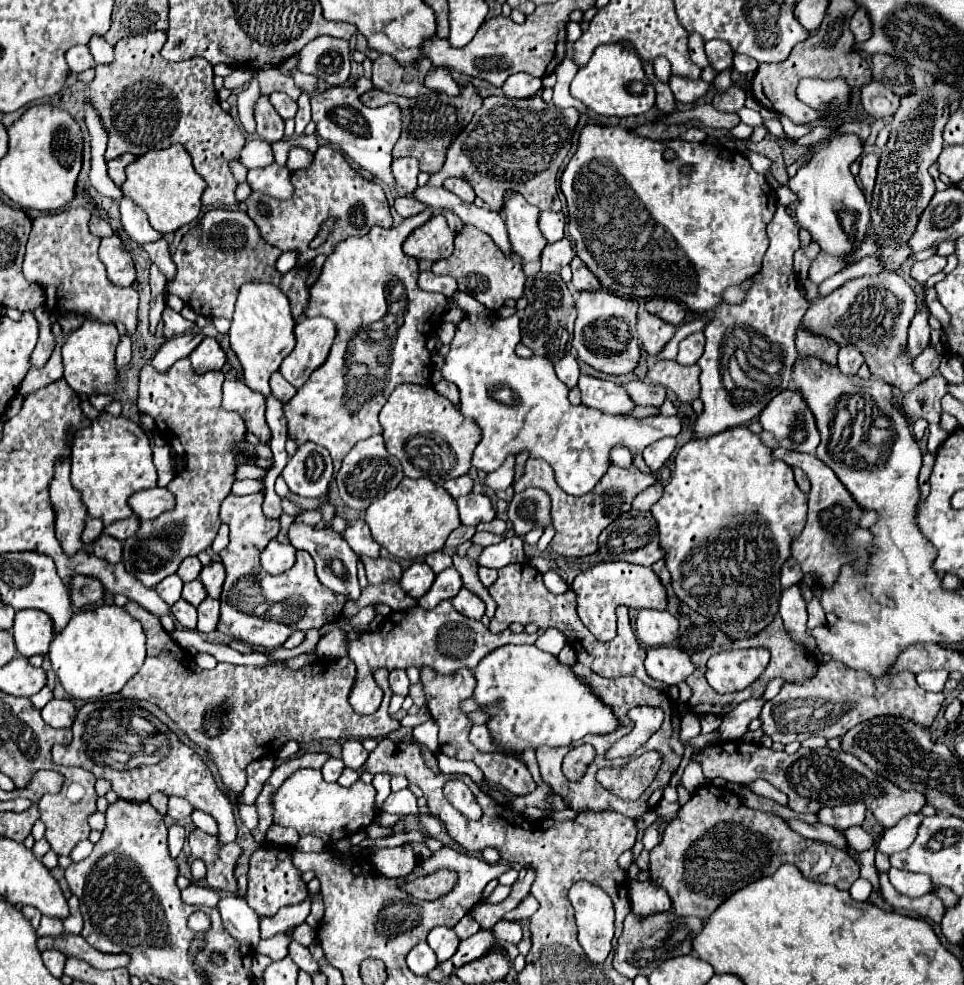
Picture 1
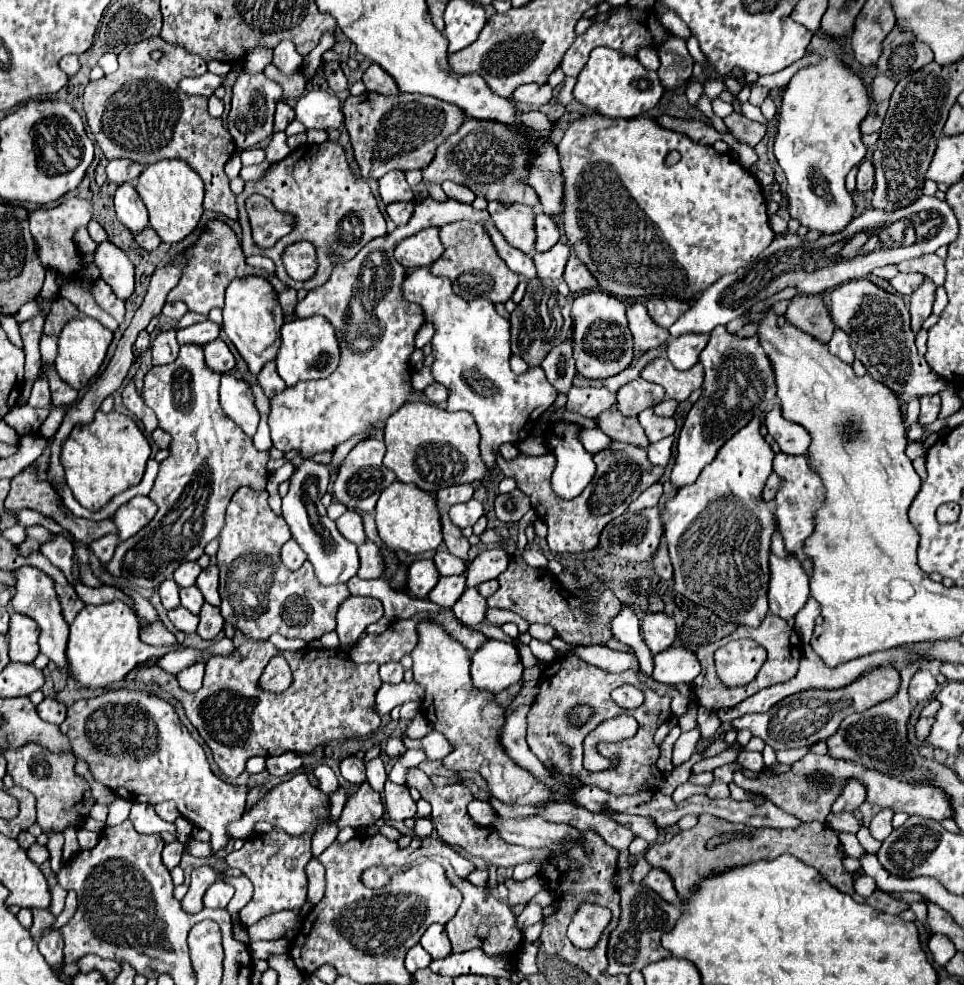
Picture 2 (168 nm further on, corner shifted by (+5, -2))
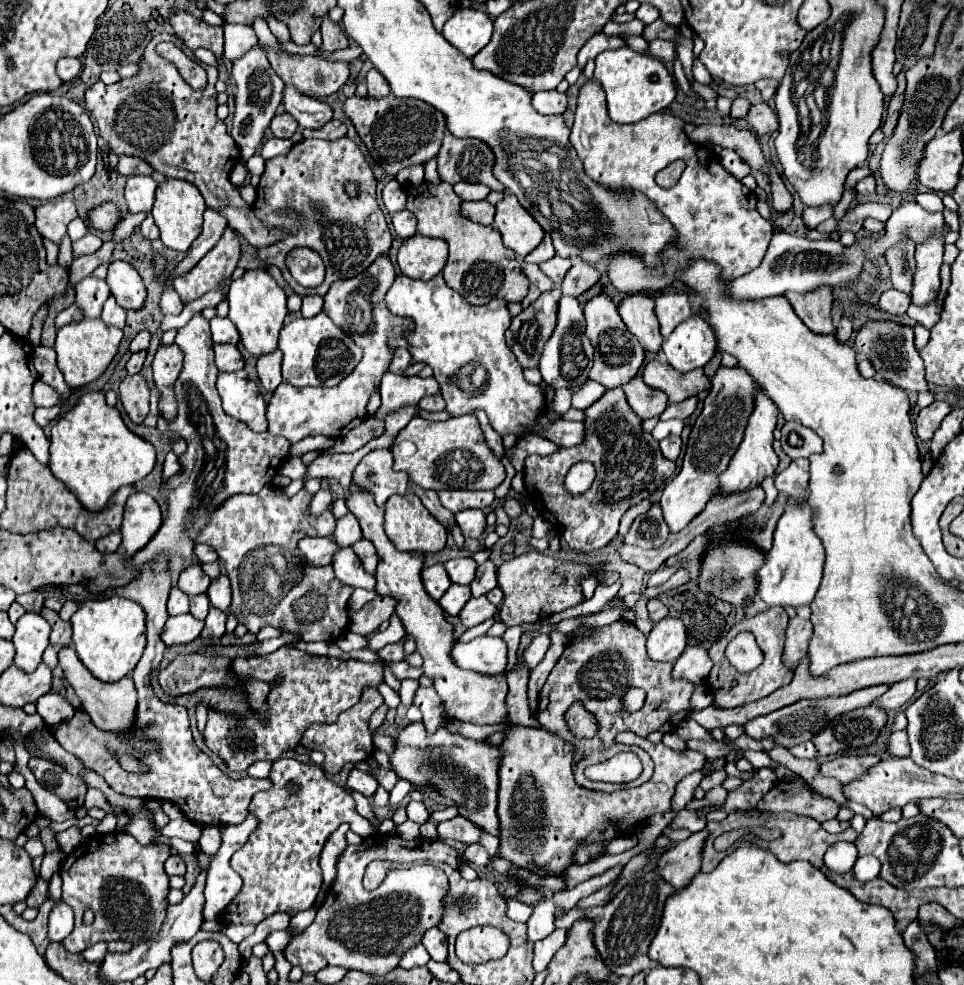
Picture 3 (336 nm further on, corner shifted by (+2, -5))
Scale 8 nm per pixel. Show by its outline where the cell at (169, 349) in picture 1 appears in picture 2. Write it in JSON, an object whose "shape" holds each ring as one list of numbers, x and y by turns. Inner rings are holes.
{"shape":[[206,319,204,323,196,323,196,325,190,325,186,329,180,329,178,331,178,341,180,341,180,345,182,343,200,343,200,345,206,345,206,343,218,339,220,329,222,329,220,323,214,323,214,321]]}

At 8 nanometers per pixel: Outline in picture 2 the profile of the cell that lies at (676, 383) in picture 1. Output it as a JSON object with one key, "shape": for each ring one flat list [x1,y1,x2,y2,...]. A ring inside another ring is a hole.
{"shape":[[656,357,640,371,640,377,650,383,662,385,670,399,686,401,694,389,702,387,704,373,700,363,696,363,688,371,678,371,674,369,674,365,670,365,670,361]]}

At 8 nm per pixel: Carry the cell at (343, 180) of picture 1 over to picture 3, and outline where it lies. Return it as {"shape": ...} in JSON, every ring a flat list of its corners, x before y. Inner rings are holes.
{"shape":[[347,136,327,142,327,140,301,140,293,144,291,152,285,156,275,156,273,160,265,162,265,172,257,186,257,200,251,206,253,214,267,226,267,228,281,228,287,230,289,236,271,244,271,248,257,250,257,256,263,264,275,264,281,272,285,282,299,294,309,296,317,294,323,296,335,280,351,278,361,272,381,254,391,248,391,232,387,228,385,216,375,198,375,178,365,162,359,146,349,140],[357,184,357,196,349,196,345,186],[279,208,295,208,301,212,303,220,295,222,291,218,281,216],[295,246,309,246,321,254,327,274,321,290,307,290,299,286,287,266,285,254]]}

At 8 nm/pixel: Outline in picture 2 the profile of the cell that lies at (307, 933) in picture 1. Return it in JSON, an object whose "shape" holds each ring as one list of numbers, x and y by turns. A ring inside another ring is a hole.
{"shape":[[278,939,278,941,258,941,258,943,250,943,248,945,252,959,262,959,262,961,268,961,270,955,288,953,288,947,290,947,290,941,286,941,286,939]]}

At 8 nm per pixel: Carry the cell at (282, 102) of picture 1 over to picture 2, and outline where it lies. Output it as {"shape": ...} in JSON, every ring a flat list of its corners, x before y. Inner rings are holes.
{"shape":[[280,101,276,107,276,115,274,115,274,131,276,133,284,131,292,121,294,121,294,109]]}

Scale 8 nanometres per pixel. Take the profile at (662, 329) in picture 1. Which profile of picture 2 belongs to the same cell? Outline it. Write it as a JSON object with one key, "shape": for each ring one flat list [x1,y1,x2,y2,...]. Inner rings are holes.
{"shape":[[642,303,630,305,626,309,626,317,628,317,628,327,630,327,632,335,634,335,634,345,642,353,664,345,664,341,670,337,670,333,666,329,658,327,650,319,650,315,648,315,648,311,646,311,646,307]]}

